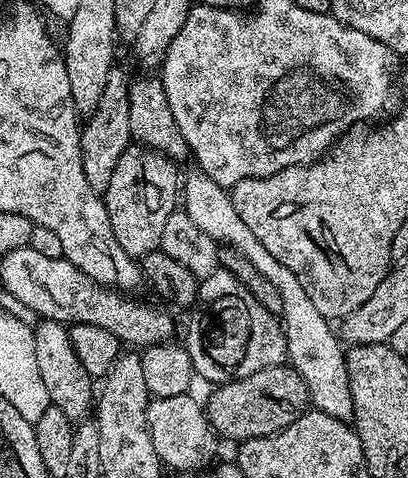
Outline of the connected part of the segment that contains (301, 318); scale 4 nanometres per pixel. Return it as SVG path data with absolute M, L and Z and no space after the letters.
M198 168L192 169L192 171L186 180L184 177L181 186L183 211L188 214L191 222L194 222L199 230L218 244L228 246L242 254L243 258L247 258L259 274L263 274L279 290L281 302L279 316L281 328L286 336L288 363L303 378L309 391L310 405L316 411L331 414L331 418L346 422L352 421L353 403L347 382L346 349L343 347L334 325L312 305L311 298L307 297L306 290L300 285L295 274L292 274L287 266L283 266L278 259L274 258L273 254L268 253L267 248L259 242L255 234L247 229L235 211L232 195L206 176L205 172Z

